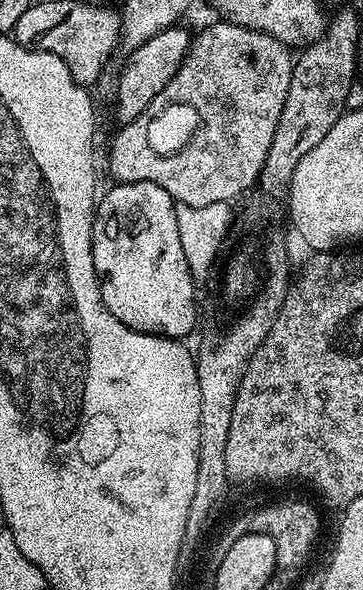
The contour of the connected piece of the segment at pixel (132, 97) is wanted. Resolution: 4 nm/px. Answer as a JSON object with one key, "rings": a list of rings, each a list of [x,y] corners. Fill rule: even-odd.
{"rings":[[[181,26],[165,27],[157,36],[128,53],[129,61],[122,66],[121,77],[117,80],[117,116],[122,125],[139,118],[139,114],[143,114],[147,106],[151,106],[155,94],[159,94],[159,90],[163,90],[163,86],[167,86],[167,82],[175,78],[179,66],[185,61],[191,43],[191,32],[177,27]]]}

